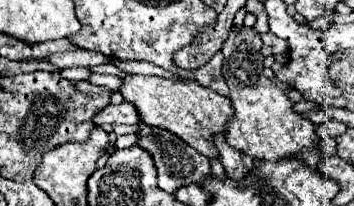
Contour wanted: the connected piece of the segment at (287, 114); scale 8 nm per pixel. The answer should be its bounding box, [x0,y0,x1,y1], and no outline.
[223,29,321,161]

